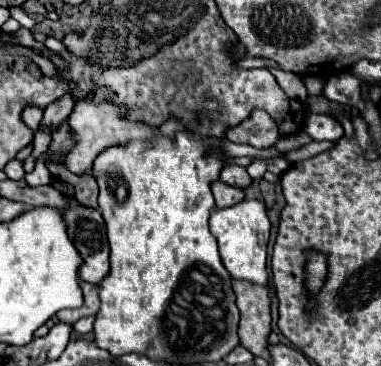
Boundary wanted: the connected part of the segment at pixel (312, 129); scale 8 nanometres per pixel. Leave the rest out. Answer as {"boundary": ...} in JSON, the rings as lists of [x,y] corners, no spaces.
{"boundary":[[[306,115],[306,133],[314,141],[334,141],[344,136],[344,130],[336,118],[331,115]]]}

